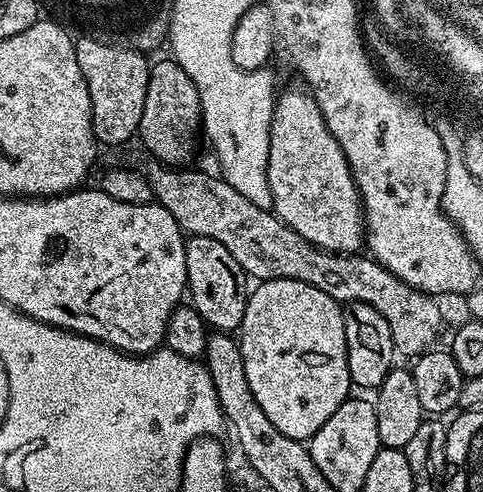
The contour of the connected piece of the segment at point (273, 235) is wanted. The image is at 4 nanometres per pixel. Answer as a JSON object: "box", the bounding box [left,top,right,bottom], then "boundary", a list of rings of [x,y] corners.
{"box":[143,161,441,357],"boundary":[[[149,161],[146,167],[143,167],[143,174],[149,181],[149,188],[153,191],[153,197],[156,202],[161,204],[163,209],[167,209],[167,213],[171,213],[171,217],[175,217],[175,221],[181,226],[182,232],[186,236],[192,237],[198,235],[199,237],[211,237],[211,241],[219,241],[219,245],[224,245],[227,249],[227,253],[231,253],[231,257],[235,257],[235,261],[239,261],[239,265],[245,270],[246,276],[252,277],[254,280],[264,281],[266,279],[290,279],[291,281],[303,281],[303,285],[315,285],[315,289],[320,289],[323,293],[327,293],[327,297],[331,297],[342,305],[348,305],[351,303],[362,303],[363,305],[371,305],[371,309],[375,309],[375,313],[379,313],[379,317],[383,317],[383,321],[387,321],[387,329],[391,329],[391,341],[393,342],[393,350],[398,356],[409,355],[408,357],[416,357],[418,355],[425,354],[434,346],[433,343],[437,339],[437,334],[441,331],[441,307],[436,298],[432,295],[424,295],[422,291],[419,291],[407,285],[403,281],[399,281],[399,277],[395,277],[393,273],[382,266],[372,257],[366,257],[361,253],[354,254],[338,254],[336,251],[325,251],[323,248],[315,246],[315,244],[308,243],[303,237],[295,231],[295,229],[289,228],[282,219],[277,218],[273,214],[272,210],[260,207],[259,205],[251,205],[251,201],[247,201],[247,197],[243,197],[243,193],[238,193],[236,189],[231,189],[231,185],[227,185],[227,181],[221,178],[220,174],[213,173],[208,175],[205,171],[185,171],[189,169],[182,169],[181,167],[171,167],[163,163],[156,161]]]}

